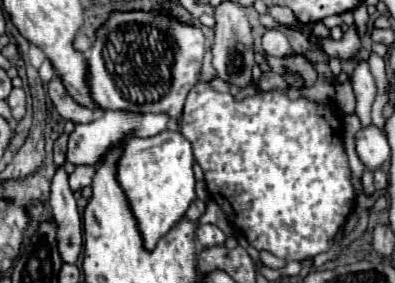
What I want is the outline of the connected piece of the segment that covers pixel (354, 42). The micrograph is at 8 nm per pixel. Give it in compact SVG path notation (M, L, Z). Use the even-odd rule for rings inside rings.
M349 24L343 40L337 42L337 40L327 38L327 40L321 40L321 46L329 58L339 58L339 60L357 58L357 54L361 52L361 38L357 34L357 26Z

